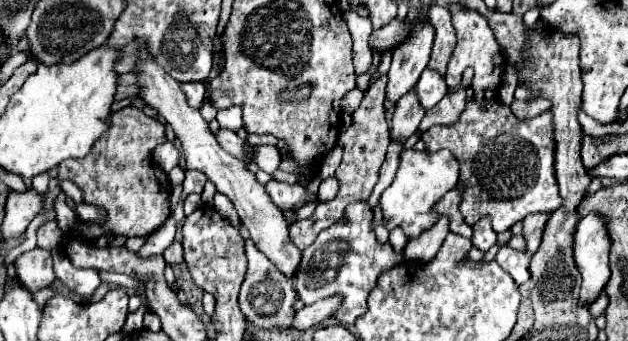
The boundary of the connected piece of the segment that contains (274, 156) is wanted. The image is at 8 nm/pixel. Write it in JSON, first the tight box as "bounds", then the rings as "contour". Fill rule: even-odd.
{"bounds":[254,145,282,173],"contour":[[[262,145],[256,147],[254,163],[256,163],[262,171],[274,173],[274,171],[278,169],[280,161],[282,161],[282,157],[280,157],[280,151],[278,151],[276,147],[270,147],[270,145],[268,145],[268,147],[262,147]]]}

